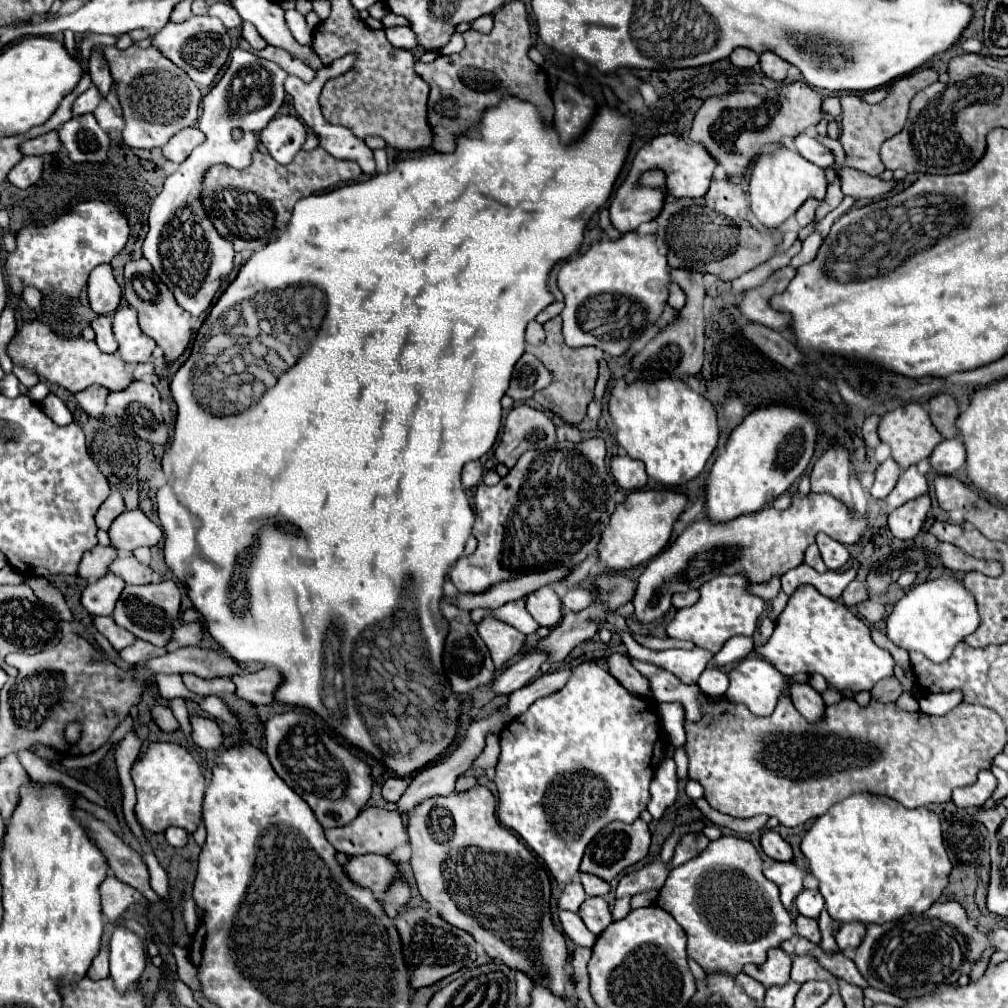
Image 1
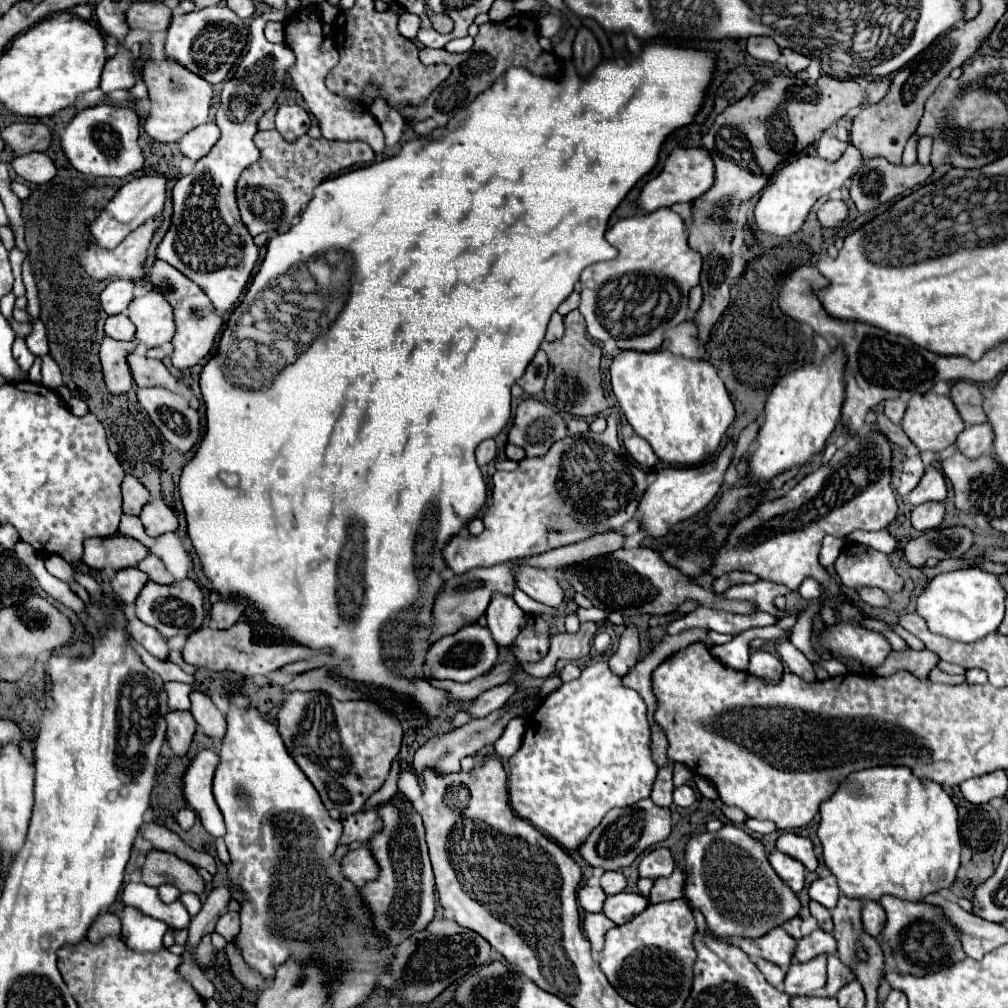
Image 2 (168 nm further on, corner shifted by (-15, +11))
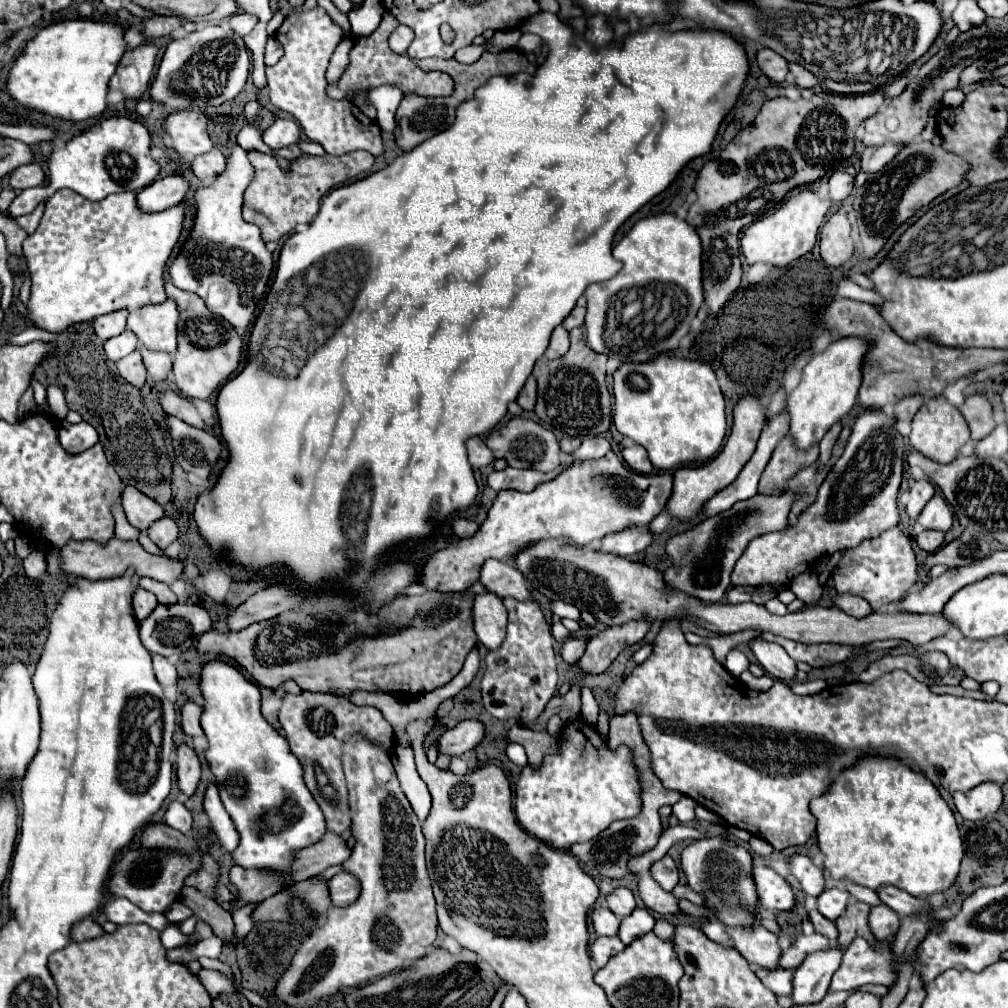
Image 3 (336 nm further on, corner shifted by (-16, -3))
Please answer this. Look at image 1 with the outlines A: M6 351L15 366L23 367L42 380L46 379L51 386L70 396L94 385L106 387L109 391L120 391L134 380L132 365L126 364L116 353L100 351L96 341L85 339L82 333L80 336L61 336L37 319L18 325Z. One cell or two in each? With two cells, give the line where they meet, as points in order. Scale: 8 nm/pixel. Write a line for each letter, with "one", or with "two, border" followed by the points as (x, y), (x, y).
A: one

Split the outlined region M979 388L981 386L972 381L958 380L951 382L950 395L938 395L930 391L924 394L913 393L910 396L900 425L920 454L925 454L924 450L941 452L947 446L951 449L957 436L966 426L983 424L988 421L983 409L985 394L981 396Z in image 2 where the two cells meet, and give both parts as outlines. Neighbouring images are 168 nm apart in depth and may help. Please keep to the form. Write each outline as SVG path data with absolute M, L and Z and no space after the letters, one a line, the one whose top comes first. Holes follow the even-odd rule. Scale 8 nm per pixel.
M958 380L951 382L950 397L966 426L983 424L988 421L983 409L985 394L981 396L979 384Z
M934 391L924 394L913 393L907 403L908 406L900 425L920 454L925 454L924 450L941 452L947 446L950 446L950 449L953 448L957 436L966 428L966 424L961 419L961 415L959 415L950 395L938 395Z

